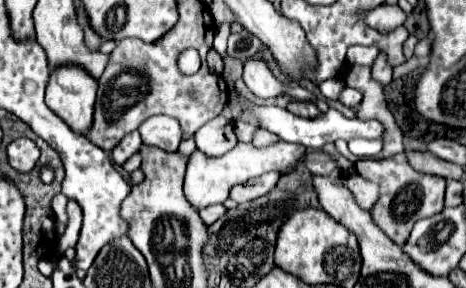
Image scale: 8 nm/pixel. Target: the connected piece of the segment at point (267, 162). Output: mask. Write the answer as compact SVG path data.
M278 140L266 148L256 148L252 144L236 144L230 152L218 158L210 158L196 150L190 156L188 170L186 170L186 180L184 180L184 194L188 202L196 208L206 208L210 204L222 204L228 200L230 188L236 184L242 184L254 176L260 176L264 172L280 172L286 174L290 168L298 164L298 160L304 156L306 148L302 144L290 144L284 140Z

